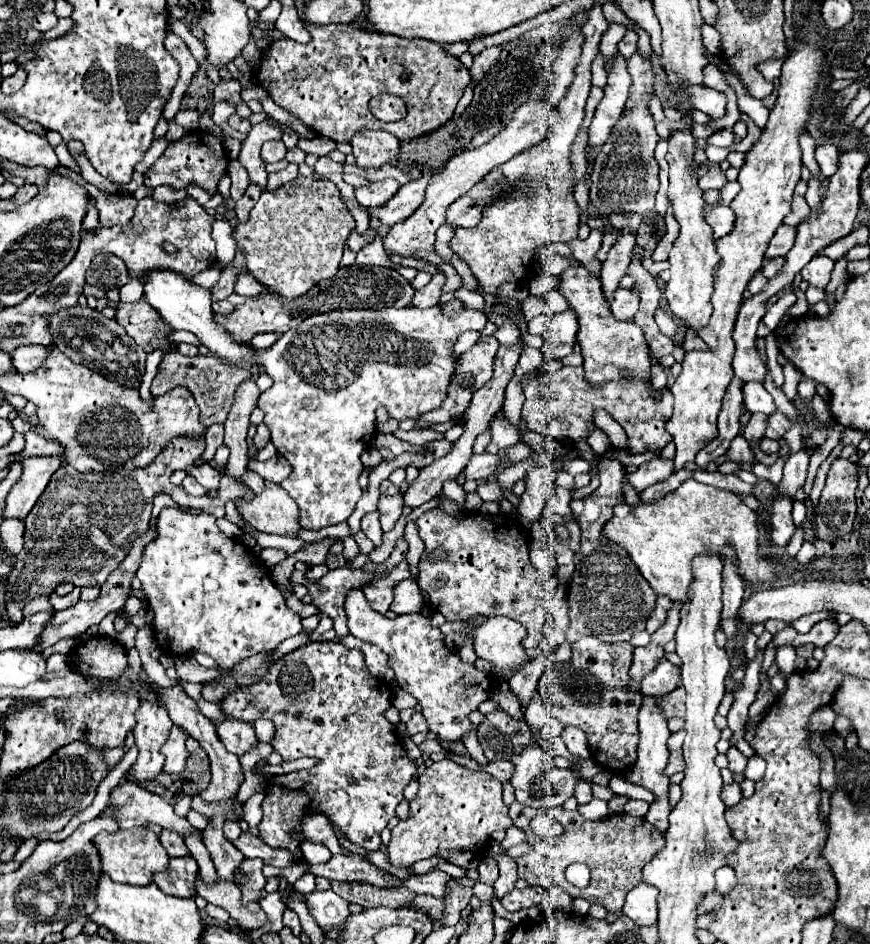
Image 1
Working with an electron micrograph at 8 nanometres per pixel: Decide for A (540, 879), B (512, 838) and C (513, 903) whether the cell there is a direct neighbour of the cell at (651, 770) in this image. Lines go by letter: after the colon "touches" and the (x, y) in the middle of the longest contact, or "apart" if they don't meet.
A: touches (653, 825)
B: apart
C: apart

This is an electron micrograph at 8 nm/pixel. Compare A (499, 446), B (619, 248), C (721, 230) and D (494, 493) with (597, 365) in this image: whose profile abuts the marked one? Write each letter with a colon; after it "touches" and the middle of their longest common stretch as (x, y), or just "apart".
A: apart
B: touches (602, 291)
C: apart
D: apart

